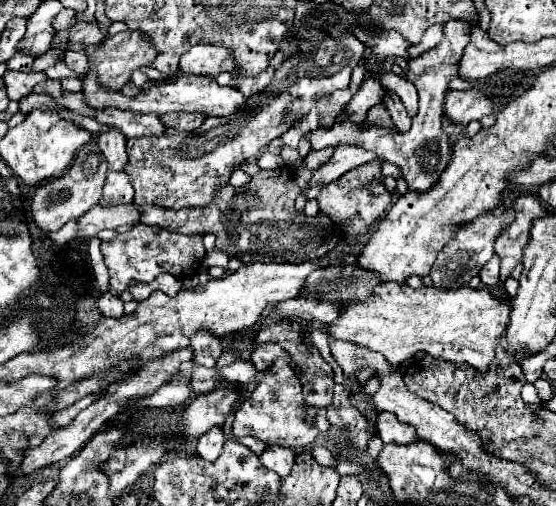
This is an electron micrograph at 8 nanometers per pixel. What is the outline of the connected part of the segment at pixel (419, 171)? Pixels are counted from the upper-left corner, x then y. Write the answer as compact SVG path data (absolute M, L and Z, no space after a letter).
M455 19L443 25L443 39L437 47L427 51L425 55L411 59L407 75L413 75L413 85L419 91L419 113L415 117L413 127L407 133L391 133L391 117L385 111L383 103L375 105L369 113L371 121L377 121L375 127L363 129L355 123L335 123L331 129L315 129L309 133L309 141L313 149L323 149L329 145L343 145L343 143L361 143L365 149L371 149L379 159L397 165L403 171L403 179L407 181L407 187L411 191L429 191L439 181L439 171L447 167L451 159L451 139L443 131L443 99L447 91L447 83L457 75L459 59L463 55L463 49L469 43L469 33L475 21L467 19Z

